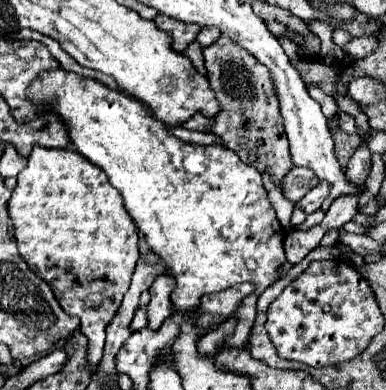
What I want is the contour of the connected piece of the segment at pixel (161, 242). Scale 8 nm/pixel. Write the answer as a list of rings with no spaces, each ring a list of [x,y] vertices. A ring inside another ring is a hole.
[[[42,71],[30,83],[26,99],[46,113],[56,113],[66,125],[74,151],[84,155],[90,163],[102,167],[110,183],[120,191],[124,205],[138,231],[144,233],[150,251],[154,251],[164,263],[164,273],[176,279],[176,289],[172,293],[174,311],[194,313],[200,307],[200,297],[204,293],[222,291],[246,281],[254,285],[254,291],[246,295],[238,309],[230,315],[238,323],[234,333],[228,335],[222,343],[228,349],[248,347],[256,317],[256,301],[266,287],[280,279],[278,269],[286,263],[282,247],[284,229],[278,223],[276,213],[266,197],[262,175],[256,173],[256,169],[250,165],[244,165],[232,151],[224,149],[222,145],[205,147],[180,141],[164,125],[160,125],[160,121],[150,117],[136,99],[130,99],[118,89],[106,87],[102,81],[82,77],[72,71]]]

